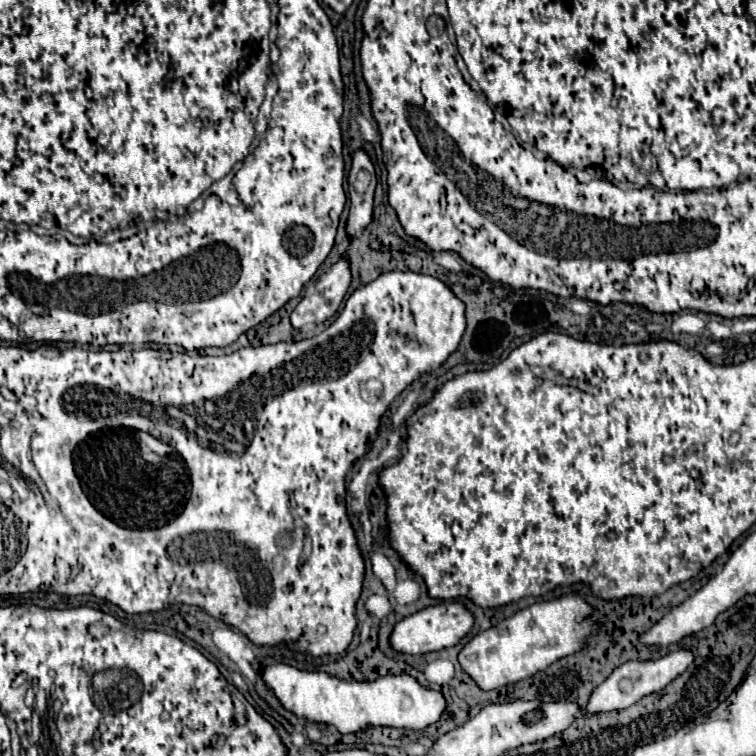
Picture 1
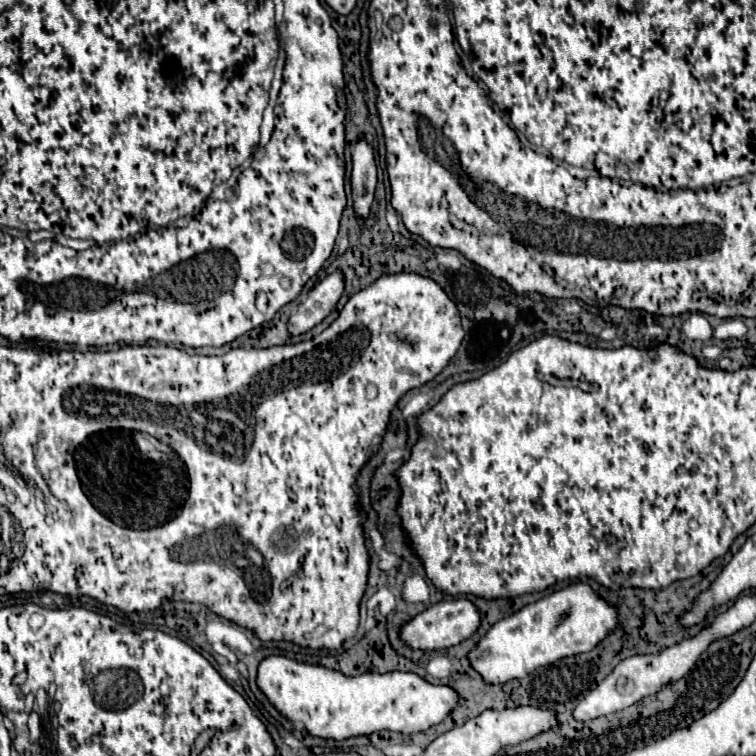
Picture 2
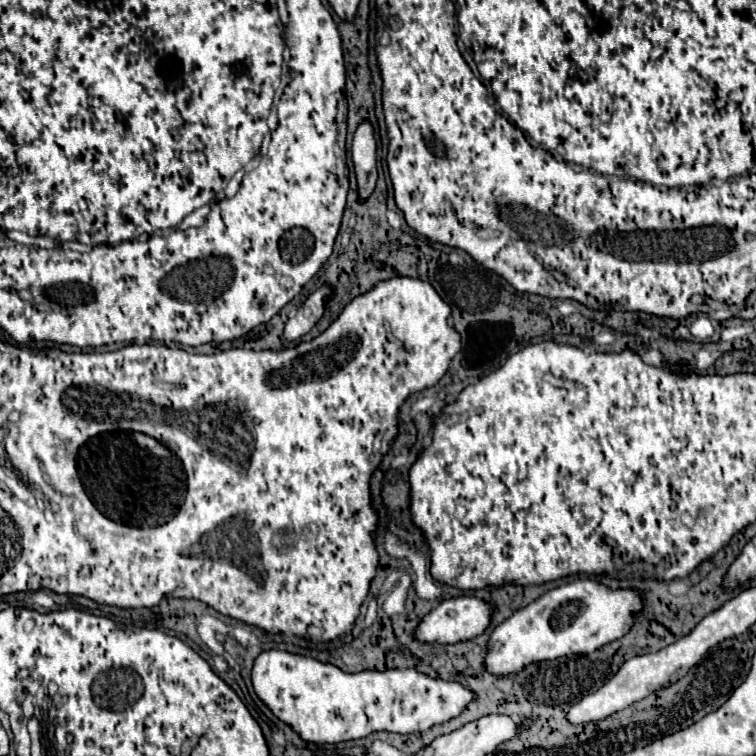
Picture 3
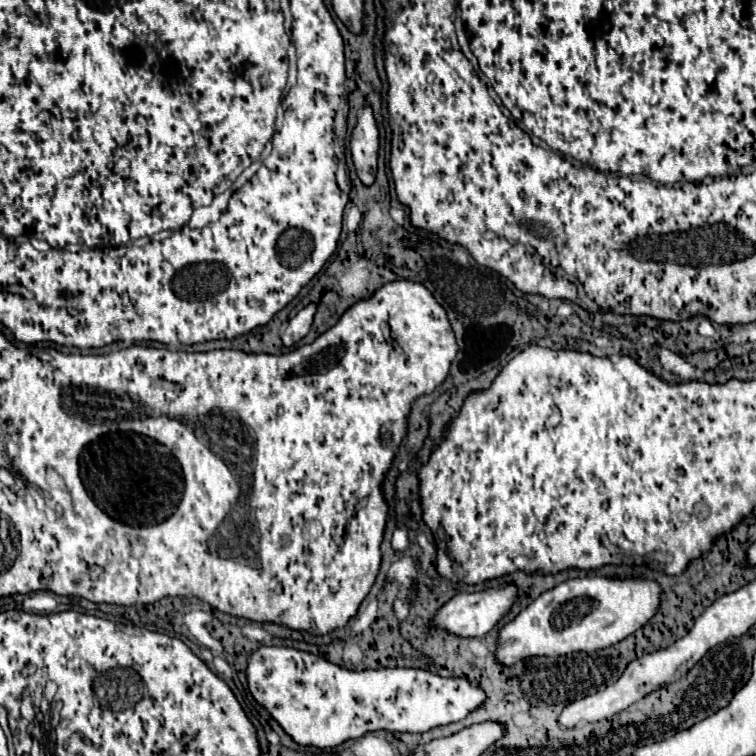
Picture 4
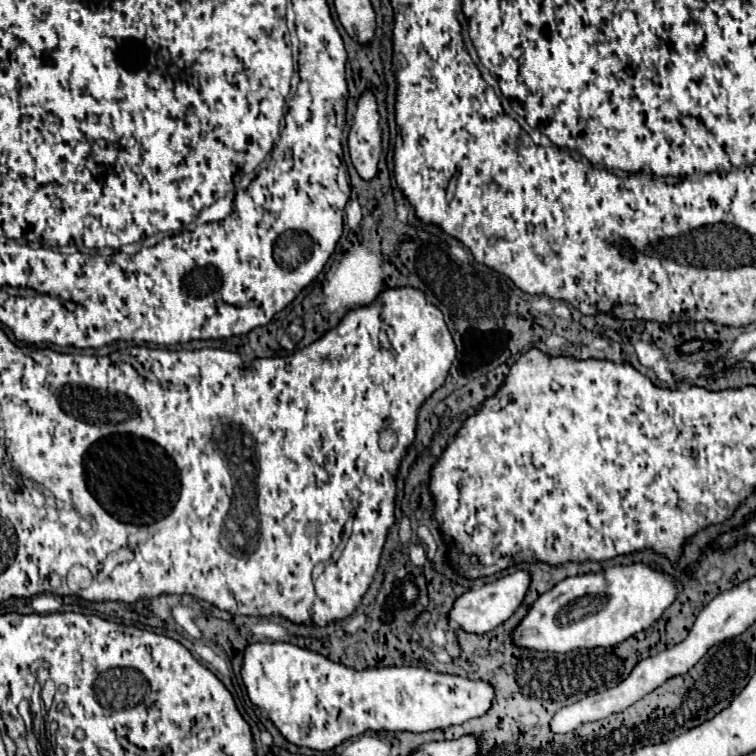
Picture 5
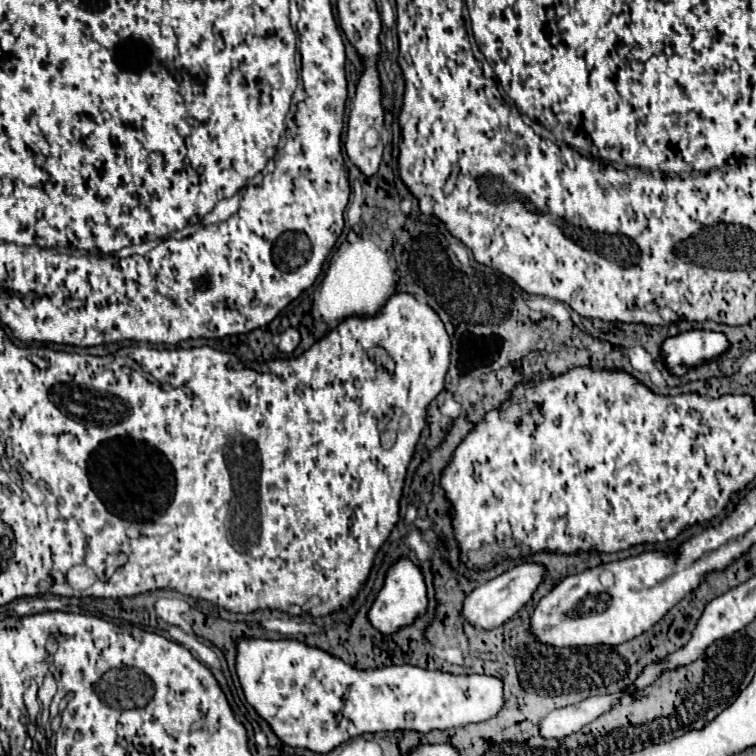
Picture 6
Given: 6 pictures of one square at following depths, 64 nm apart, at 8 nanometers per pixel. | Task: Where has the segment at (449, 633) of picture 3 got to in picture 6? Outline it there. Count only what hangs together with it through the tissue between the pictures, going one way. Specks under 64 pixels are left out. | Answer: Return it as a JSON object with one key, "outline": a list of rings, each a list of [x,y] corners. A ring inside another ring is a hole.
{"outline":[[[522,562],[522,564],[514,566],[512,570],[488,580],[482,586],[478,586],[470,596],[466,596],[462,616],[478,628],[496,628],[496,626],[504,624],[508,618],[512,618],[520,608],[526,606],[526,602],[532,598],[536,588],[544,582],[546,574],[548,574],[548,570],[544,564]]]}

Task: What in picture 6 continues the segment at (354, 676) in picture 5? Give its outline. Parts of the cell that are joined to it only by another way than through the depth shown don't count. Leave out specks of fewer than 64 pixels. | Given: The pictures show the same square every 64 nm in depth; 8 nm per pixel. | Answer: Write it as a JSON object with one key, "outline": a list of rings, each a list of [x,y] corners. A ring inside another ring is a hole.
{"outline":[[[238,638],[236,640],[236,674],[246,702],[264,718],[280,742],[292,748],[306,748],[326,754],[342,742],[388,730],[448,730],[460,724],[486,722],[498,716],[504,706],[504,684],[488,674],[448,674],[442,670],[424,670],[418,666],[386,666],[376,670],[356,670],[334,654],[312,648],[300,640]]]}

